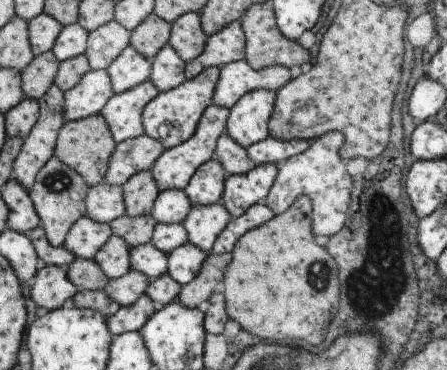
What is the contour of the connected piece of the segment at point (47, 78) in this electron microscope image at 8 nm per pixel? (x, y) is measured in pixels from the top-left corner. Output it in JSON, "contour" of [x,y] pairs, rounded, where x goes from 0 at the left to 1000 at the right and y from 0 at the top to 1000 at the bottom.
{"contour":[[[114,138],[78,149],[47,192],[51,262],[81,273],[94,262],[98,249],[119,227],[130,178],[132,165]]]}

